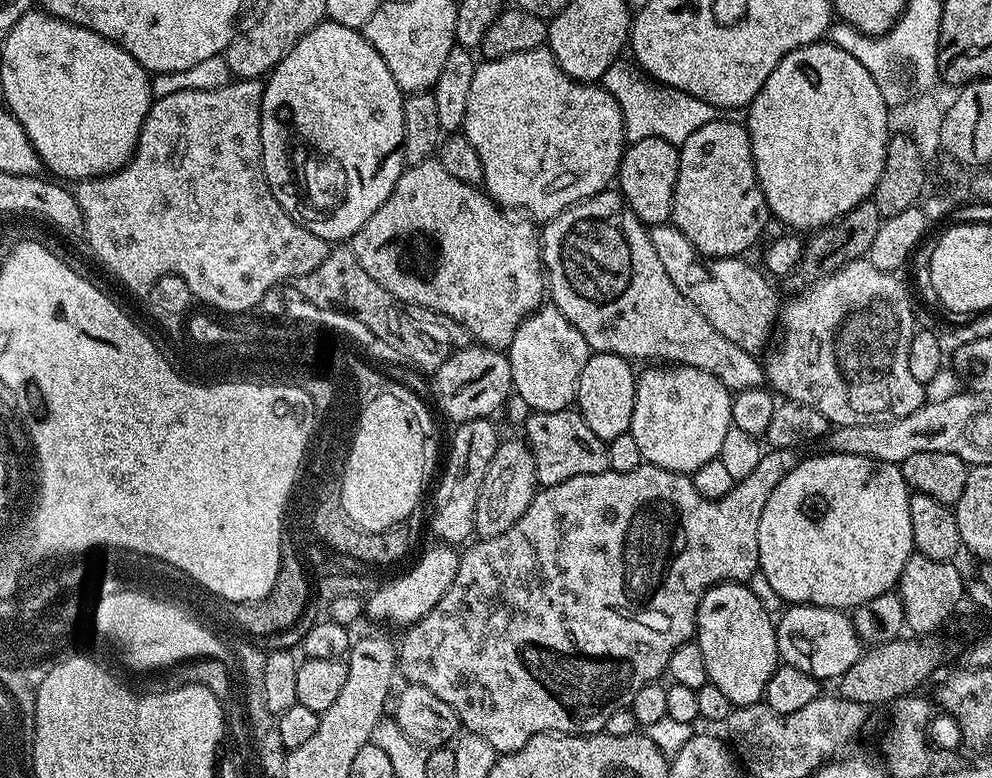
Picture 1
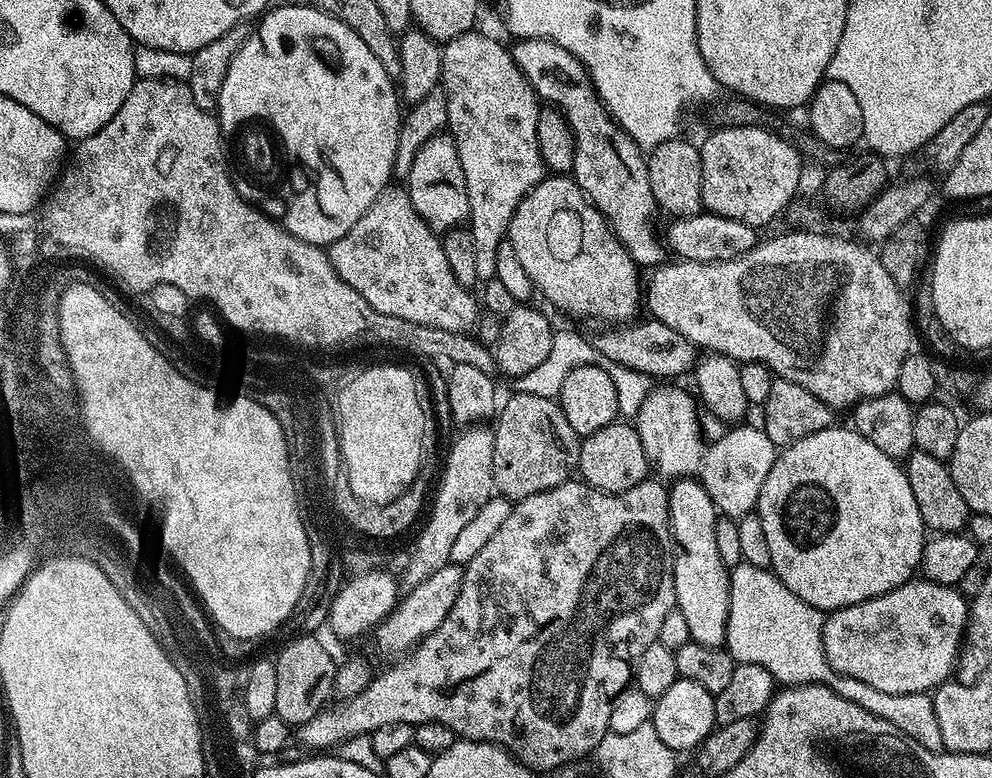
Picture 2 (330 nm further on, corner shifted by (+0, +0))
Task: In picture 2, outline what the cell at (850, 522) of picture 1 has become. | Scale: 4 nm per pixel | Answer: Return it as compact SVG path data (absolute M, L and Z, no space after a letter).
M833 426L826 430L818 430L818 434L810 434L810 438L802 438L802 442L794 442L789 448L779 453L776 461L767 465L768 473L762 482L762 494L758 505L758 515L762 522L762 530L766 534L766 542L770 546L770 558L772 559L771 571L776 573L782 581L802 602L810 602L810 606L819 608L827 614L836 611L837 608L854 606L858 602L866 602L875 596L886 594L898 586L902 586L907 580L917 575L922 550L926 539L926 529L922 522L922 514L918 514L918 502L914 502L914 490L910 490L910 482L906 478L903 467L897 461L892 460L874 442L870 442L862 433L851 427L839 428Z

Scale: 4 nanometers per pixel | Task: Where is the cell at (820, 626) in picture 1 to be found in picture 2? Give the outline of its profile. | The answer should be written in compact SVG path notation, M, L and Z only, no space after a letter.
M913 578L886 594L875 596L866 602L858 602L854 606L837 608L836 611L827 613L824 621L824 629L822 630L822 646L826 654L826 662L830 662L832 669L840 676L858 678L858 682L866 682L868 685L874 686L874 690L882 690L882 694L931 693L955 673L956 665L960 658L960 649L964 643L964 634L968 627L969 617L970 600L969 597L961 594L959 587L951 584L939 584L933 580L925 580L923 578Z

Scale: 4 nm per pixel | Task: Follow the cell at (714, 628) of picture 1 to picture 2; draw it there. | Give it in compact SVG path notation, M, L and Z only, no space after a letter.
M676 478L668 488L668 521L672 527L674 590L676 608L686 617L694 642L702 646L721 647L728 639L730 614L730 569L718 558L714 526L718 513L710 494L695 478Z

